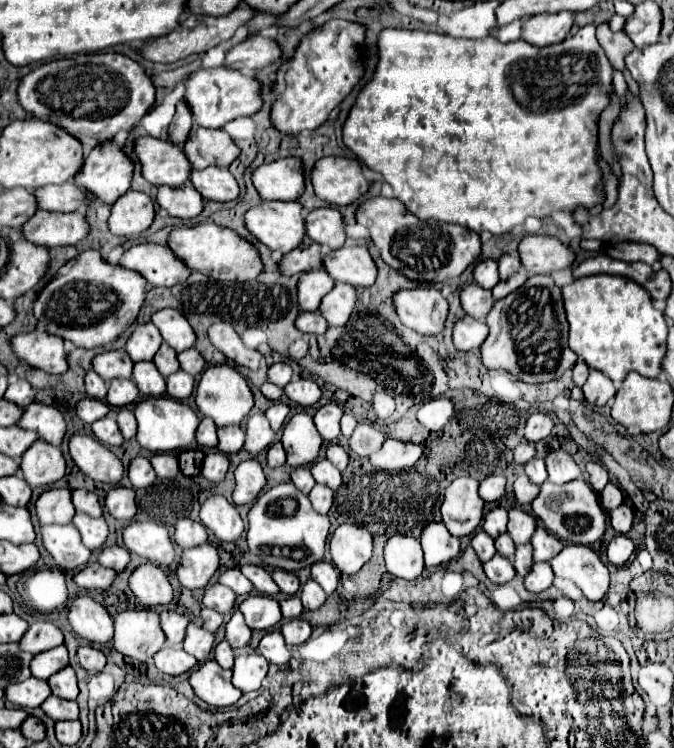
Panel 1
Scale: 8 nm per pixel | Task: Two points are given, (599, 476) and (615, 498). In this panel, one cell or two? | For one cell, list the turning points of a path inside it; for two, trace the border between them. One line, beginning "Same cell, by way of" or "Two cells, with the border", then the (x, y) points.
Two cells, with the border (598, 494), (613, 480)

